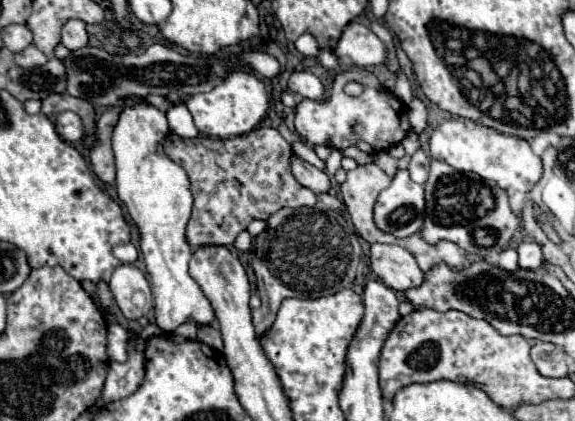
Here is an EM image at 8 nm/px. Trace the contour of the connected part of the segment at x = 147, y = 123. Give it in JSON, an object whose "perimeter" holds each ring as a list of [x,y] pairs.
{"perimeter":[[[127,101],[115,125],[111,143],[117,165],[117,195],[119,201],[127,207],[129,217],[141,235],[139,245],[147,273],[151,277],[155,299],[155,325],[161,331],[171,333],[181,323],[191,319],[197,325],[209,325],[213,323],[215,313],[195,279],[189,275],[187,263],[193,251],[185,239],[185,225],[191,217],[193,195],[187,173],[177,163],[173,163],[161,147],[167,133],[169,125],[165,113],[143,101]]]}

